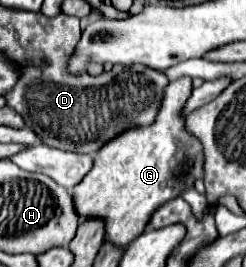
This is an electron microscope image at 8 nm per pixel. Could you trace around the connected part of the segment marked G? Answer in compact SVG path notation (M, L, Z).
M178 77L176 81L170 81L164 89L164 97L160 101L158 115L154 123L142 125L142 127L130 127L122 133L118 133L114 139L106 141L96 153L94 153L94 165L88 171L88 175L76 185L74 189L74 201L76 211L80 217L104 217L106 221L106 241L116 243L118 247L126 247L130 241L134 241L150 223L150 217L158 207L164 203L180 197L186 189L194 187L196 179L204 177L204 147L202 143L186 129L186 115L184 105L188 97L192 95L192 79L190 77Z

